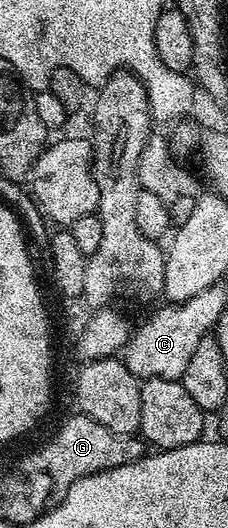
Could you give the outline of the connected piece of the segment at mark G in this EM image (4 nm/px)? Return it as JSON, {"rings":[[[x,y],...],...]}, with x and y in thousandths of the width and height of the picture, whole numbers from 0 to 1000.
{"rings":[[[325,784],[241,818],[241,828],[158,854],[158,875],[180,879],[193,890],[241,900],[254,919],[298,924],[320,913],[338,913],[364,902],[412,894],[452,894],[469,886],[548,883],[566,875],[610,871],[636,862],[636,841],[605,824],[535,826],[496,822],[443,799],[360,784]]]}

